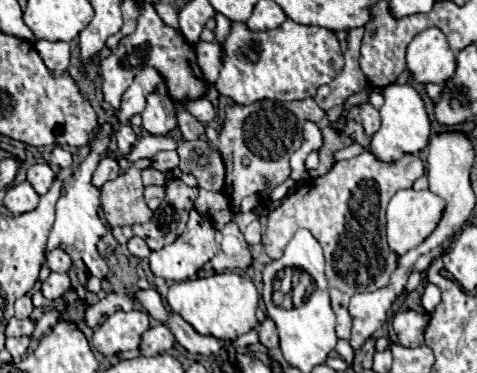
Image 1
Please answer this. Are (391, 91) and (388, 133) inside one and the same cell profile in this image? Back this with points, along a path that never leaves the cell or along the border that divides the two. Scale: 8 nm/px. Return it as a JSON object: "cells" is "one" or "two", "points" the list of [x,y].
{"cells":"one","points":[[401,116]]}

